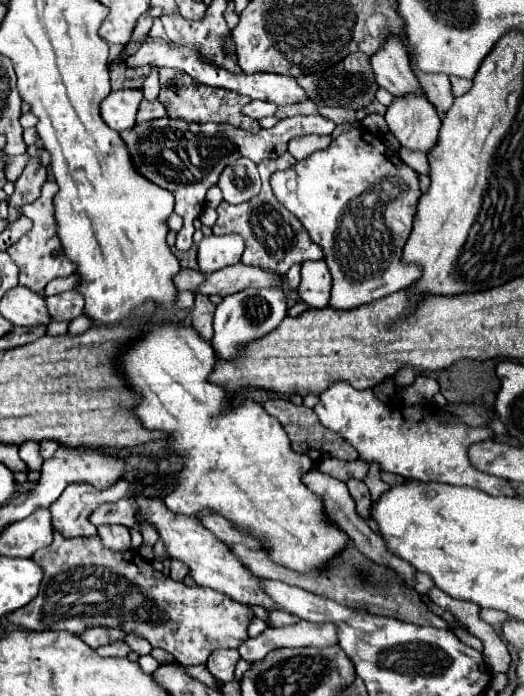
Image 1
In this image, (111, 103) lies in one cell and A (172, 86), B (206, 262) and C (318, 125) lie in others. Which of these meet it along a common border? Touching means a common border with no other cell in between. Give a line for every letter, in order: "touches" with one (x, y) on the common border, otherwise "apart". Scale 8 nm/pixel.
A: apart
B: apart
C: touches (128, 128)

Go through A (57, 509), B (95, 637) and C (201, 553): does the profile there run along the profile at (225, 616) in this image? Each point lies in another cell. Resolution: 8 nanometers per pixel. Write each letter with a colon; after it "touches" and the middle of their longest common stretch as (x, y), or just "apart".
A: touches (74, 536)
B: touches (103, 626)
C: touches (224, 593)

